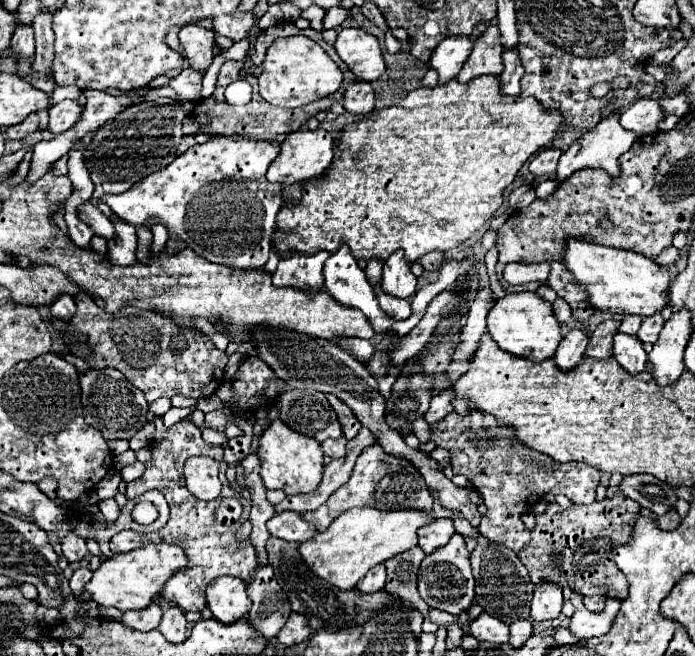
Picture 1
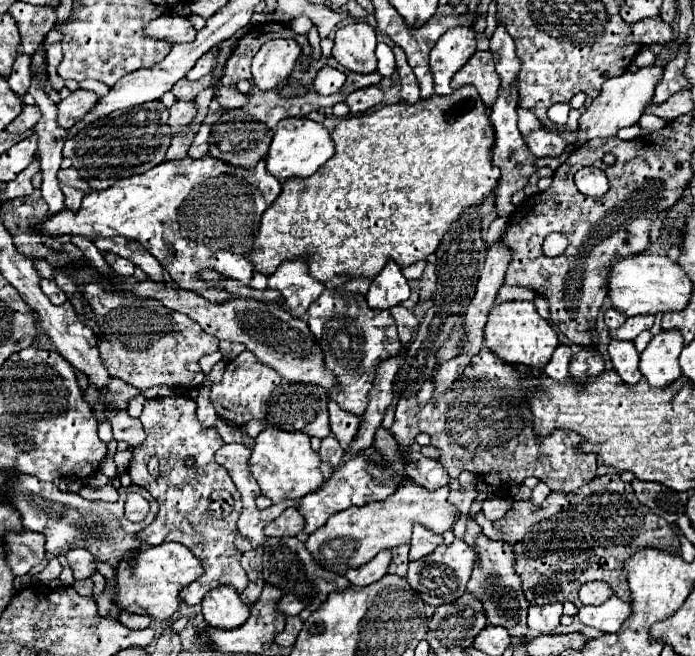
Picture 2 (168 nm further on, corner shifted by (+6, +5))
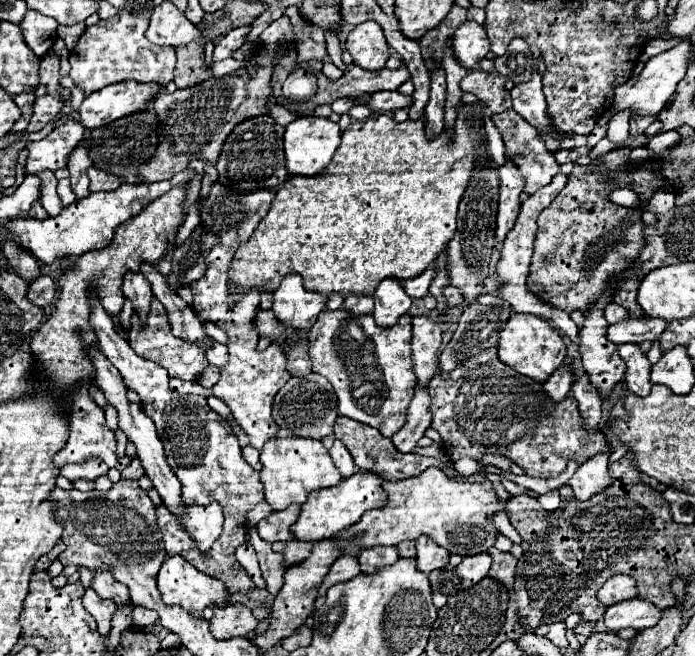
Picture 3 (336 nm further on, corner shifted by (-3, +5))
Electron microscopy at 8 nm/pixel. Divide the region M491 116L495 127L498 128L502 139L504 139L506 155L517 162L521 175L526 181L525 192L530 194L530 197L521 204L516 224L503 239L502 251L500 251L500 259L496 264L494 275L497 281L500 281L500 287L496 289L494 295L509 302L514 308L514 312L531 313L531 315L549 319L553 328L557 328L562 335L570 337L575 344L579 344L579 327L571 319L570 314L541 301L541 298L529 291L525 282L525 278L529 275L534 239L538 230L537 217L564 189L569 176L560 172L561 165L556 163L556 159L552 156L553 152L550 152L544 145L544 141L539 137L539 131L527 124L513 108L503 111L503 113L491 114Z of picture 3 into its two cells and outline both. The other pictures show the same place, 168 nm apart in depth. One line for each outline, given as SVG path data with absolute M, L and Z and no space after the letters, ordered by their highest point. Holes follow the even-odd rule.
M513 108L503 111L503 113L491 114L491 116L495 127L498 128L502 139L504 139L506 155L517 162L521 175L526 181L525 192L532 195L537 193L541 187L549 185L556 174L560 172L561 165L556 163L556 159L552 156L553 152L550 152L544 145L544 141L539 137L539 131L527 124Z
M558 172L549 185L541 187L537 193L529 195L530 197L521 204L516 224L508 231L506 238L504 238L502 242L502 251L500 251L500 259L497 262L498 264L496 264L496 273L494 275L497 281L500 281L500 287L496 289L494 295L501 300L504 299L509 302L514 308L514 312L531 313L531 315L538 315L538 317L549 319L549 323L553 328L557 328L558 332L561 332L562 335L570 337L575 344L579 344L579 327L574 320L571 319L570 314L541 301L541 298L538 298L537 295L529 291L525 282L525 278L529 275L534 239L538 230L537 217L539 217L541 211L546 209L546 207L552 203L552 200L560 194L560 191L564 189L568 177L567 174Z

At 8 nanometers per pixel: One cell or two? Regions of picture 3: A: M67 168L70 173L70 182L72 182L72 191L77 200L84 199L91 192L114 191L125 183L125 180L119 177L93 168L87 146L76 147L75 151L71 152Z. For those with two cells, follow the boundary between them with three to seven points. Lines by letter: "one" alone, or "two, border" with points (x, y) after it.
A: two, border (91, 167), (86, 171), (88, 188), (91, 191)

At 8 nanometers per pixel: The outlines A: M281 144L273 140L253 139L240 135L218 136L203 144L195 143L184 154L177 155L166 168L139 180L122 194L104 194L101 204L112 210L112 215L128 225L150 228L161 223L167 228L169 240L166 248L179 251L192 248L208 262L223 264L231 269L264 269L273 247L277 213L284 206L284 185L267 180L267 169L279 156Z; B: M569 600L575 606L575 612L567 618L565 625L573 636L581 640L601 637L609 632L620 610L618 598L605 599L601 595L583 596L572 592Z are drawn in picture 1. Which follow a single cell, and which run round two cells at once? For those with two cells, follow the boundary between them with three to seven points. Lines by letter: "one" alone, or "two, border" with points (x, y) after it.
A: one
B: two, border (584, 596), (582, 603), (588, 609), (595, 612), (602, 610), (606, 599)

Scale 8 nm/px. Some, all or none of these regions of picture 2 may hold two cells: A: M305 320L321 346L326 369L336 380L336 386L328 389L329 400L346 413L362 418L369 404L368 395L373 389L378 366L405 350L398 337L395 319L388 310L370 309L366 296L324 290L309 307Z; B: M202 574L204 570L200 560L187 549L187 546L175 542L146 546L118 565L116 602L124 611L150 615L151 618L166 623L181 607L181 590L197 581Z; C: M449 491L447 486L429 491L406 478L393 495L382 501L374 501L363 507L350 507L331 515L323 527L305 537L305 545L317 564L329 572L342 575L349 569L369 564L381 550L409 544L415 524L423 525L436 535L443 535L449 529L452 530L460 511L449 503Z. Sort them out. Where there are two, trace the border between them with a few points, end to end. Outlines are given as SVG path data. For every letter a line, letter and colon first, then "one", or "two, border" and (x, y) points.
A: one
B: one
C: one

